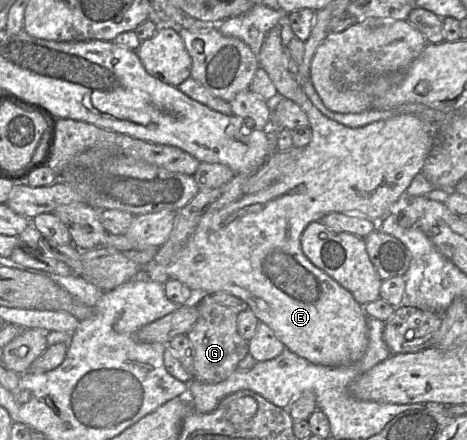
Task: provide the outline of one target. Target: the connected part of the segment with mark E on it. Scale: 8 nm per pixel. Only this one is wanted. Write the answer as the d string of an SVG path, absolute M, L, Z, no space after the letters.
M279 26L274 27L267 33L264 39L260 54L258 56L259 66L268 73L270 79L277 89L278 96L292 100L307 114L309 119L309 127L312 131L310 143L303 148L302 155L297 161L294 170L290 174L258 193L243 195L241 198L228 204L227 206L205 214L185 247L174 257L174 260L167 267L167 273L170 279L177 279L181 281L196 293L206 293L212 295L216 292L227 292L242 299L248 304L249 309L255 314L257 319L260 322L265 323L290 351L308 360L309 362L316 365L331 367L350 365L358 362L366 352L368 346L368 316L364 311L364 307L354 299L353 295L347 289L342 287L324 271L316 267L305 256L300 245L301 235L311 222L320 221L325 215L333 212L367 218L377 225L386 219L391 214L392 205L397 203L402 196L406 194L406 190L413 178L421 172L433 146L434 125L412 114L399 114L359 128L350 128L336 122L323 115L311 103L304 93L298 79L293 76L285 66L283 52L284 46L282 44L280 28Z

